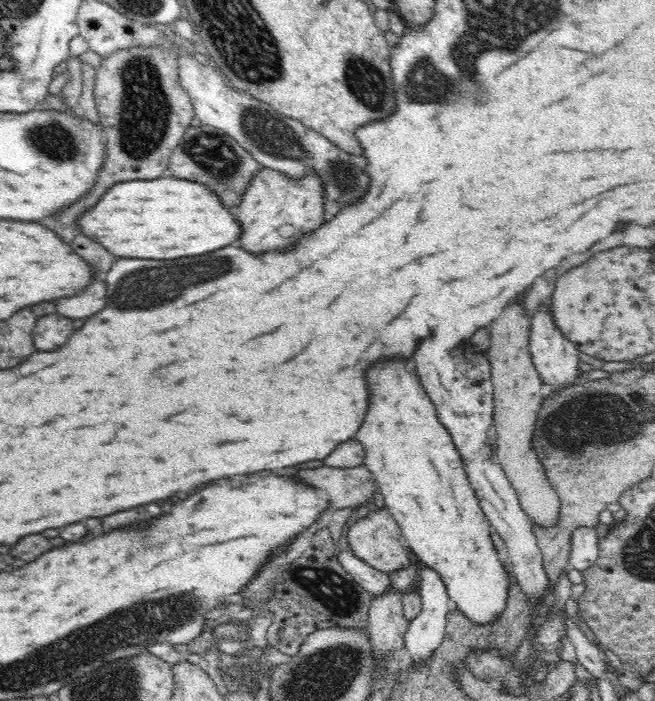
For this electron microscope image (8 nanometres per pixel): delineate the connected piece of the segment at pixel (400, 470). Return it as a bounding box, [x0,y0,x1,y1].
[356,360,510,624]

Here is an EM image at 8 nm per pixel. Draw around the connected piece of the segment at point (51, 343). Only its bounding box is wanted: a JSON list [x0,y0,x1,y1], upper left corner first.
[34,315,76,352]

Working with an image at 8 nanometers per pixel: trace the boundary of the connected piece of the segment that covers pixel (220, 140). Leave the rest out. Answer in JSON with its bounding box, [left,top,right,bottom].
[168,123,263,208]

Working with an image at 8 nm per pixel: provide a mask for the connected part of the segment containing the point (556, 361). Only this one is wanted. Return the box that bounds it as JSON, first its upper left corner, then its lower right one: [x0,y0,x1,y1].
[530,305,581,391]

